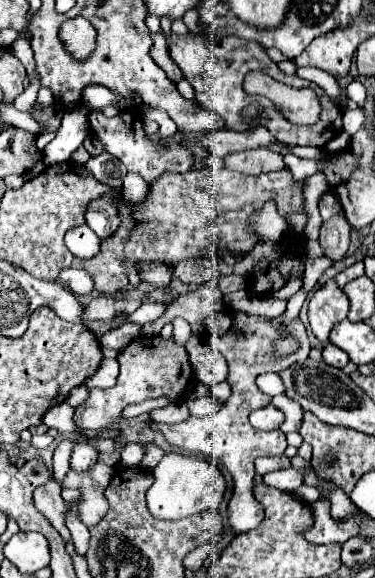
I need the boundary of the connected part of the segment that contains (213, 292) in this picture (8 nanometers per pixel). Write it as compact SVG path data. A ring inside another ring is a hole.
M205 282L197 290L173 298L173 302L167 304L165 314L161 318L142 327L141 335L158 335L167 323L171 323L176 317L181 317L191 324L193 334L201 336L203 330L201 330L199 322L205 316L209 316L211 312L221 312L221 310L223 310L221 290L217 288L215 282ZM181 302L185 302L185 304L181 304Z

